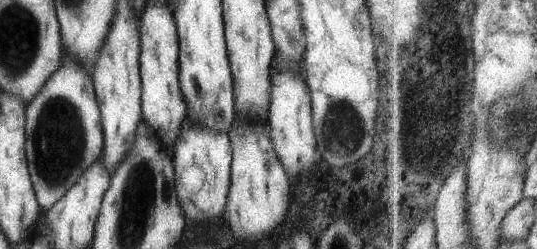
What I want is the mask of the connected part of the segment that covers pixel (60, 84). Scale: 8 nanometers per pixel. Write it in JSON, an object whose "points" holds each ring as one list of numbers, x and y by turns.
{"points":[[60,46,60,66,48,76,42,90,28,102,24,113,24,151,27,170,38,207,46,212,54,202,60,200,62,194,66,194,68,186,72,186,78,180,78,176,96,160,96,156,101,155,103,132,91,72,78,60,74,60,64,46]]}

